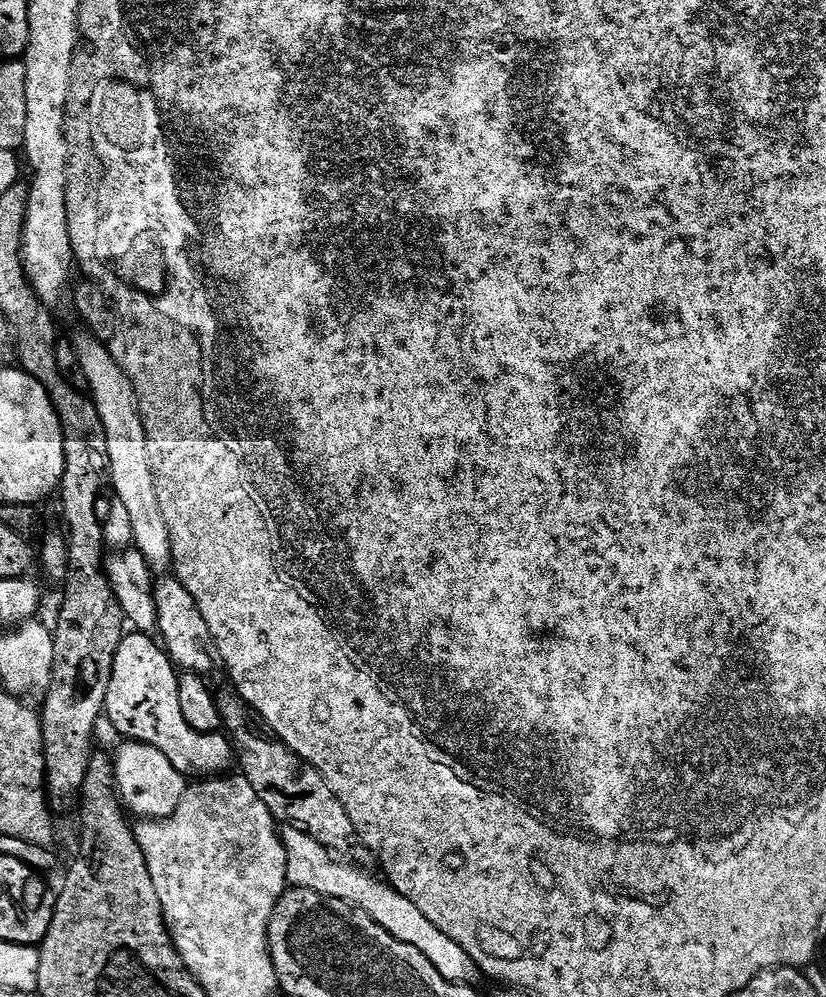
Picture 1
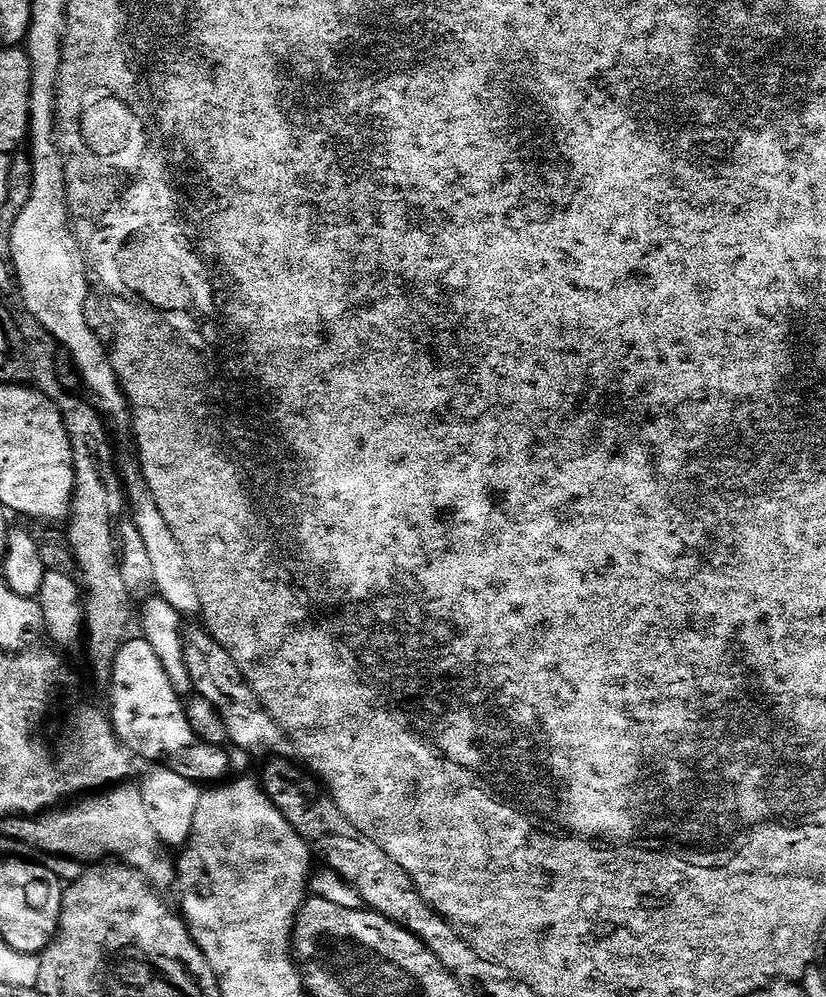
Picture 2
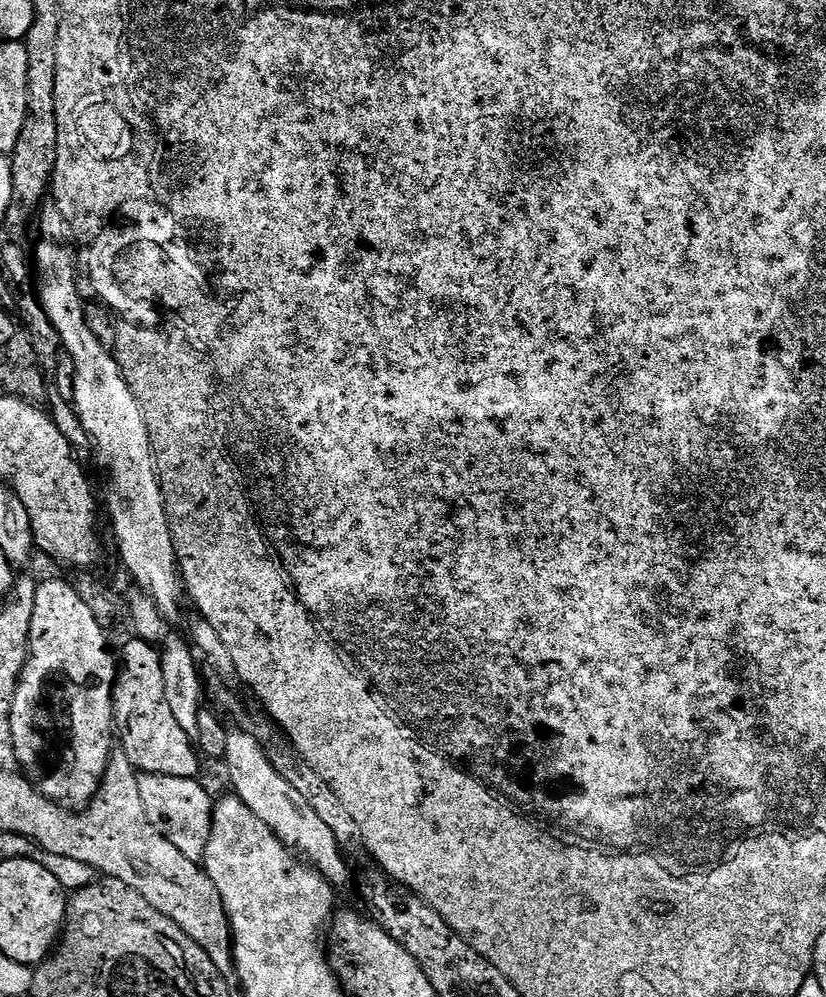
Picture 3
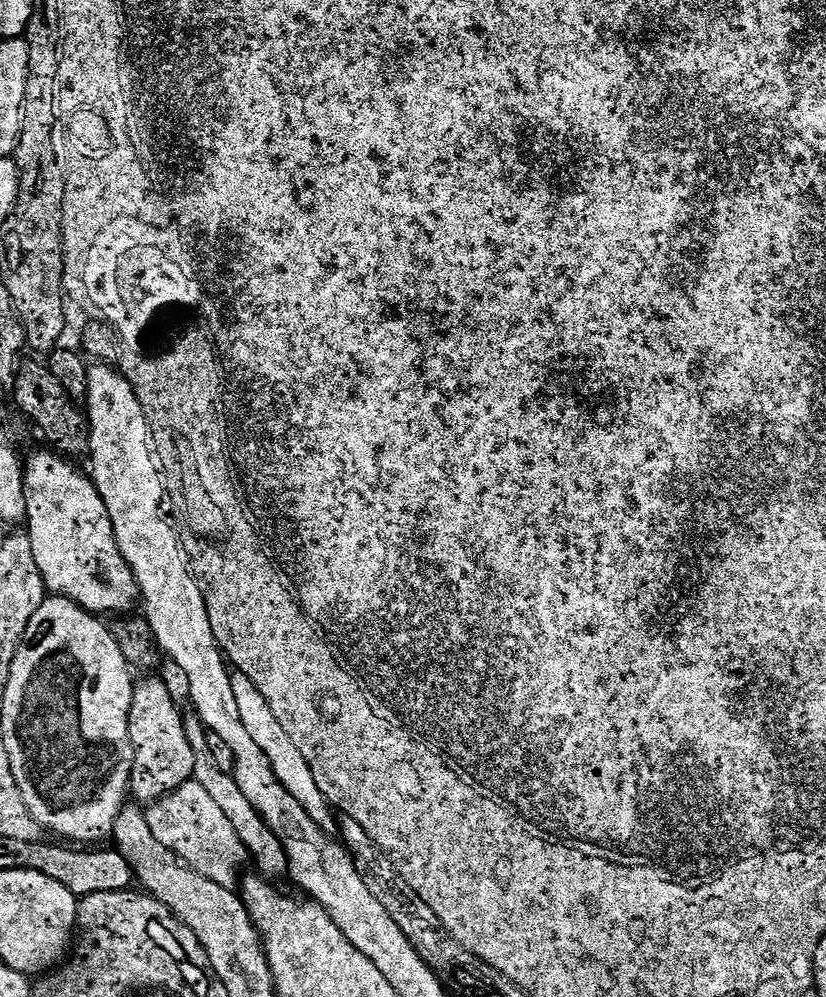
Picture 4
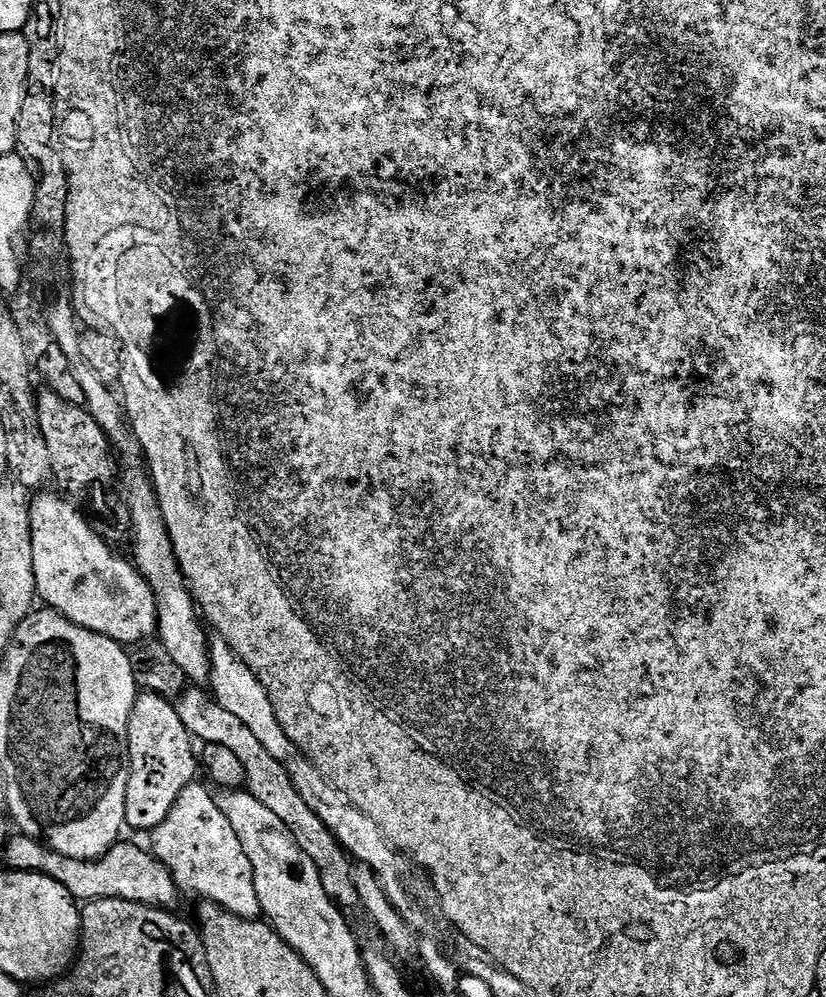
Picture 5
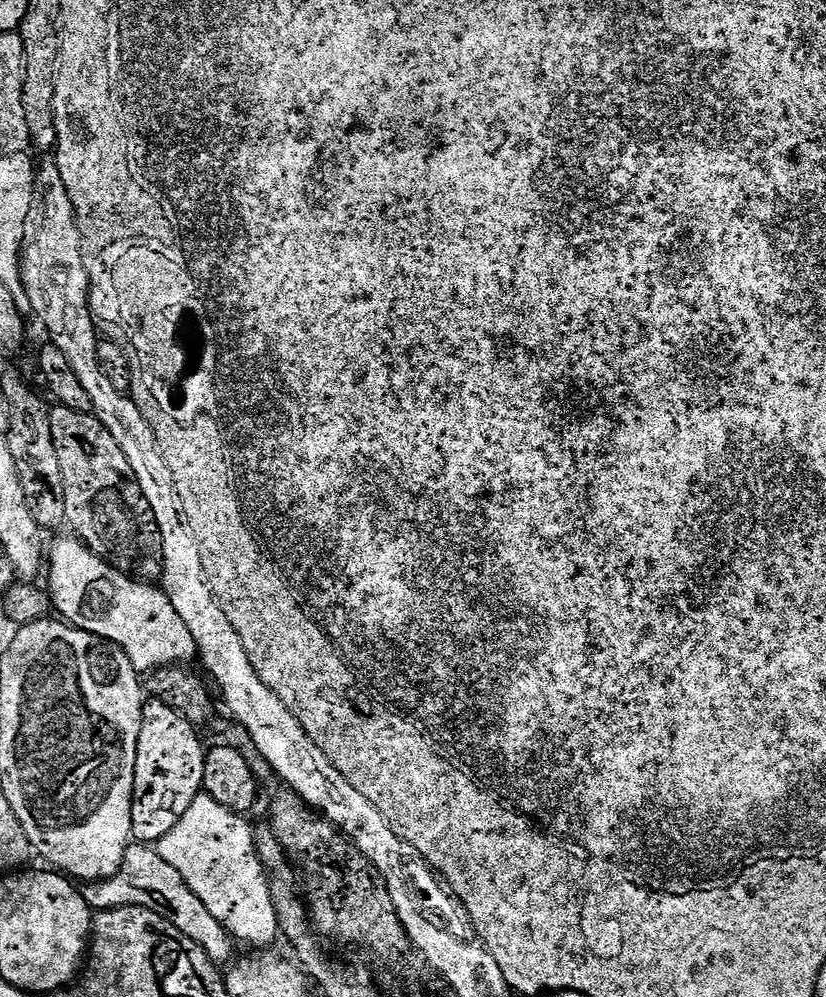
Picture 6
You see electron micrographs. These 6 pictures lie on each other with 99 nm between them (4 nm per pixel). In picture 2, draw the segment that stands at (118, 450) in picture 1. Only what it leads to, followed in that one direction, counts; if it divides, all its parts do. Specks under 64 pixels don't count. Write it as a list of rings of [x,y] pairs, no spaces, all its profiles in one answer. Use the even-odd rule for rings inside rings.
[[[136,478],[129,486],[127,484],[126,494],[130,512],[132,508],[131,521],[138,528],[149,555],[152,567],[153,589],[164,601],[169,602],[170,606],[174,607],[174,610],[178,610],[181,617],[199,617],[202,614],[201,599],[194,588],[188,563],[182,554],[181,548],[178,546],[178,542],[175,541],[169,527],[166,526],[166,520],[162,517],[162,512],[159,510],[156,500],[154,500],[153,492],[143,479]]]

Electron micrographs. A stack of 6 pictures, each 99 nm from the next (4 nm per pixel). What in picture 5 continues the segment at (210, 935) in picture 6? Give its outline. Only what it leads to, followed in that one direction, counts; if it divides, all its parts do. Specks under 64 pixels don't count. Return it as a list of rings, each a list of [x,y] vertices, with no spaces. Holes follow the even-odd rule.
[[[23,834],[9,835],[8,843],[3,845],[4,860],[14,872],[41,872],[44,876],[54,878],[78,902],[118,898],[145,904],[151,908],[175,909],[175,904],[182,897],[181,889],[172,878],[165,864],[160,863],[147,847],[139,848],[136,844],[117,842],[104,856],[97,860],[78,860],[66,858],[66,854],[58,854],[49,848],[43,840],[35,840],[33,836]]]

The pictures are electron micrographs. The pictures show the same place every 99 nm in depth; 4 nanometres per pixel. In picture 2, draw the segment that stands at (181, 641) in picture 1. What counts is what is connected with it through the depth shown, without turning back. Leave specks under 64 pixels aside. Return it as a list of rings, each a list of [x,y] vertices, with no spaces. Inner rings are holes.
[[[187,629],[184,636],[186,668],[190,672],[193,691],[213,703],[226,725],[229,743],[244,750],[261,750],[267,756],[293,761],[299,757],[296,743],[290,739],[269,713],[261,706],[252,688],[245,682],[233,656],[217,642],[207,629]]]

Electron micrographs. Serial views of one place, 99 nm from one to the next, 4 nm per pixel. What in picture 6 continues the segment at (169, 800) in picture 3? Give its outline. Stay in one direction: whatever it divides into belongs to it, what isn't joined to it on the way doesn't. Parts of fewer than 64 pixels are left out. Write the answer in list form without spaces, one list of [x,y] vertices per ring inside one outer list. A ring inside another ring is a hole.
[[[201,794],[181,812],[177,823],[155,841],[154,849],[162,862],[170,865],[184,879],[206,910],[218,918],[229,936],[237,941],[268,944],[278,936],[272,890],[265,881],[264,884],[260,881],[262,865],[256,855],[254,830],[244,820],[247,819],[214,802],[214,798]]]

